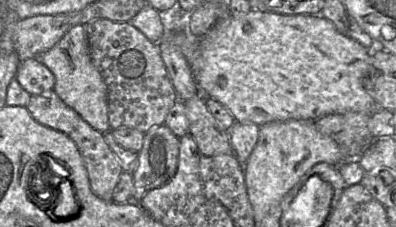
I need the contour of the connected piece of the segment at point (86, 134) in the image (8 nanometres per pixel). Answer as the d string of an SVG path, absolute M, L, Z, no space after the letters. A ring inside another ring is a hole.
M52 90L41 95L32 95L26 106L39 124L65 133L76 144L87 169L92 192L104 201L113 201L112 196L123 170L116 155L104 139L104 134L91 127L72 108L67 106Z

